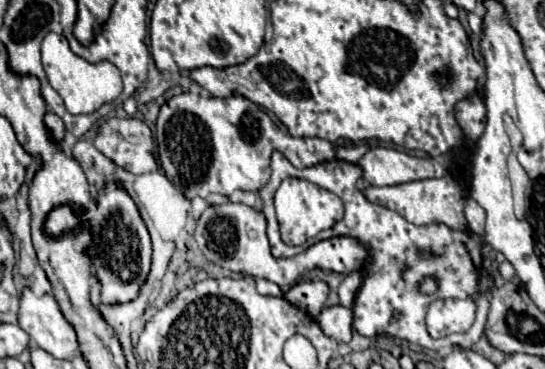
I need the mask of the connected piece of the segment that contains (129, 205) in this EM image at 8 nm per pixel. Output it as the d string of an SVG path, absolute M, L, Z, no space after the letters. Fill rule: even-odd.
M114 182L106 184L96 198L96 206L92 206L90 210L80 214L72 206L62 204L48 214L44 224L46 224L46 232L50 236L60 236L82 224L88 224L94 230L90 256L94 260L96 276L102 284L102 302L104 304L130 302L138 296L138 290L146 282L146 276L150 270L150 236L138 214L136 204L118 184L114 184Z

